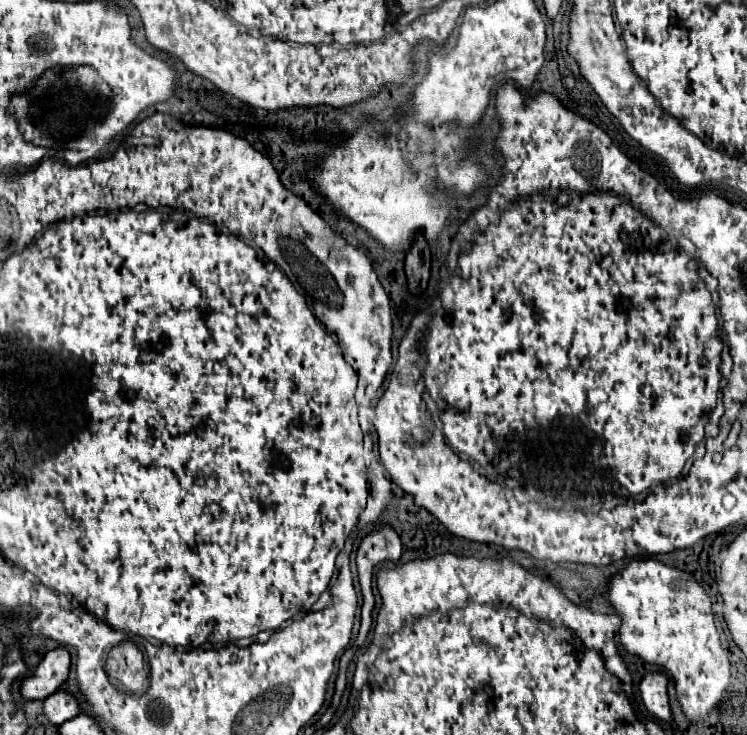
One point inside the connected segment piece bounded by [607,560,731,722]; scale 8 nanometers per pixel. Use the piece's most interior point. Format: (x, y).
(667, 620)

